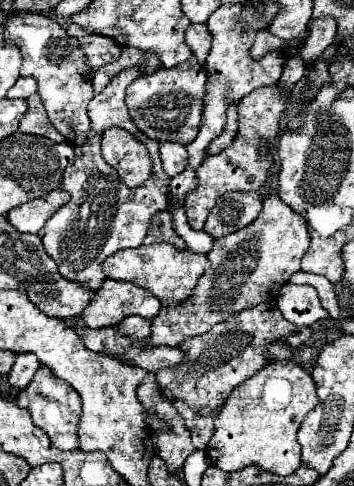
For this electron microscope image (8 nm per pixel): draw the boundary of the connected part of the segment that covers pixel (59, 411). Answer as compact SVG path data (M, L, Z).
M46 365L38 367L38 371L36 371L34 379L30 381L30 385L20 391L18 405L30 411L34 425L48 433L48 437L50 437L50 441L54 443L56 449L62 449L62 451L78 449L76 425L78 425L78 417L82 413L80 397L78 397L78 393L74 393L74 389L66 381L54 377L50 367L46 367Z

